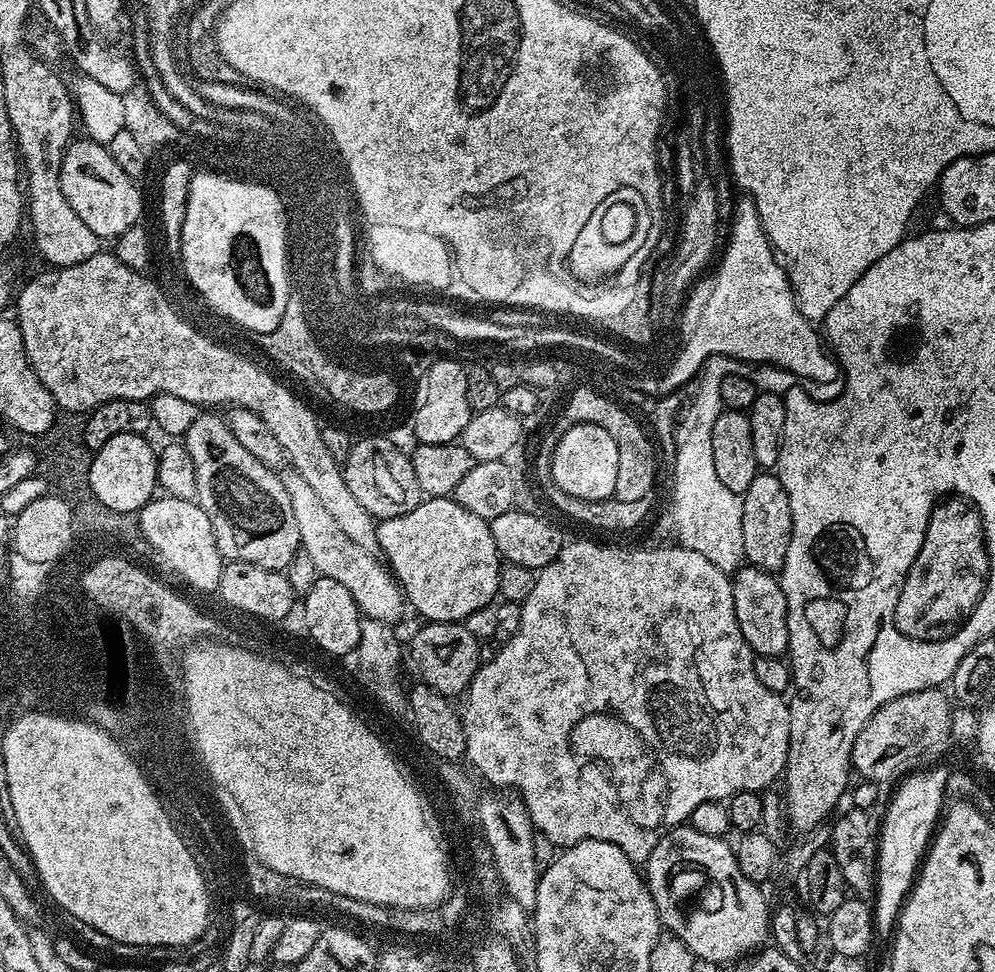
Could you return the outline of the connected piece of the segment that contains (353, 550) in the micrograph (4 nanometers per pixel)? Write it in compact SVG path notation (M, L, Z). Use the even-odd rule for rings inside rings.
M288 470L288 473L280 476L280 481L282 486L286 486L286 494L290 494L290 507L294 509L294 519L298 521L300 547L314 562L317 573L334 578L334 582L342 582L367 619L376 620L379 624L395 625L405 615L406 597L388 566L362 546L354 546L350 537L338 530L338 522L334 522L334 517L326 511L326 506L322 506L318 494L314 494L302 474Z

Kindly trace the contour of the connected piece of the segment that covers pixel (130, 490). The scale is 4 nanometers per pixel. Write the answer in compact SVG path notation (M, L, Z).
M118 434L106 442L106 446L95 449L90 466L90 490L103 506L112 511L136 514L157 495L156 482L157 449L144 441L143 435Z

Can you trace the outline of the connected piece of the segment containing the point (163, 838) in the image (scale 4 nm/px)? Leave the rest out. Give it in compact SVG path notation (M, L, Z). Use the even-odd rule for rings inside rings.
M33 710L17 715L17 720L8 728L4 736L4 755L6 782L9 784L10 800L17 815L19 839L35 865L35 875L44 883L46 891L60 908L65 908L81 925L89 924L94 930L106 934L107 938L120 944L145 944L148 948L183 949L187 940L192 940L200 928L204 928L204 884L200 884L200 876L196 876L196 864L188 860L188 852L184 852L184 844L176 840L176 832L168 828L168 820L164 820L161 805L152 800L152 792L140 780L140 772L128 764L128 756L108 740L108 736L100 736L96 728L88 728L88 724L68 724L60 714Z

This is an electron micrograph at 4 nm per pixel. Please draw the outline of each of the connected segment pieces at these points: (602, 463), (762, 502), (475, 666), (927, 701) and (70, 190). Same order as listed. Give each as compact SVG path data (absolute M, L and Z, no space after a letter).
M597 424L574 425L556 444L550 480L574 498L598 500L611 497L614 482L618 482L618 446L614 438Z
M758 472L750 489L742 496L742 546L744 547L745 561L753 568L763 568L765 572L779 573L786 562L786 550L790 550L792 537L792 511L790 510L789 496L779 475L772 472Z
M424 622L417 627L414 638L410 641L410 660L416 663L416 668L420 671L419 679L438 694L449 698L463 697L482 663L479 658L480 643L462 622Z
M923 688L910 694L902 694L890 702L886 702L862 726L858 738L852 747L852 767L857 777L873 780L876 783L893 783L901 778L925 767L937 763L936 760L948 746L953 743L951 732L951 716L953 705L943 696L940 688Z
M87 138L73 139L64 151L60 181L62 194L66 194L66 202L74 206L74 214L78 214L78 218L82 218L82 222L86 222L86 226L90 226L96 236L121 236L141 219L137 181L128 176L122 166L118 166L118 162L114 162L103 144Z

